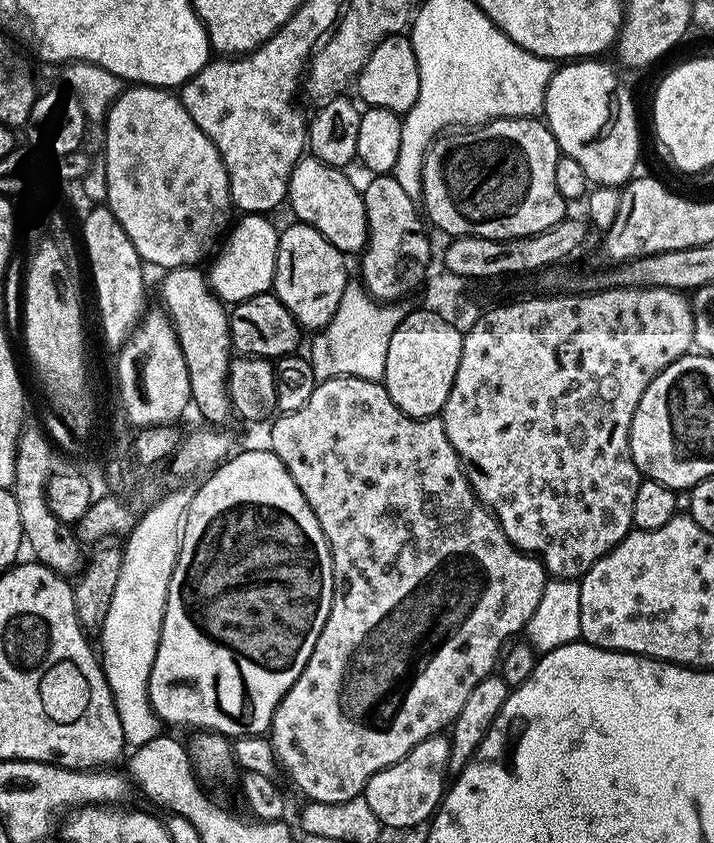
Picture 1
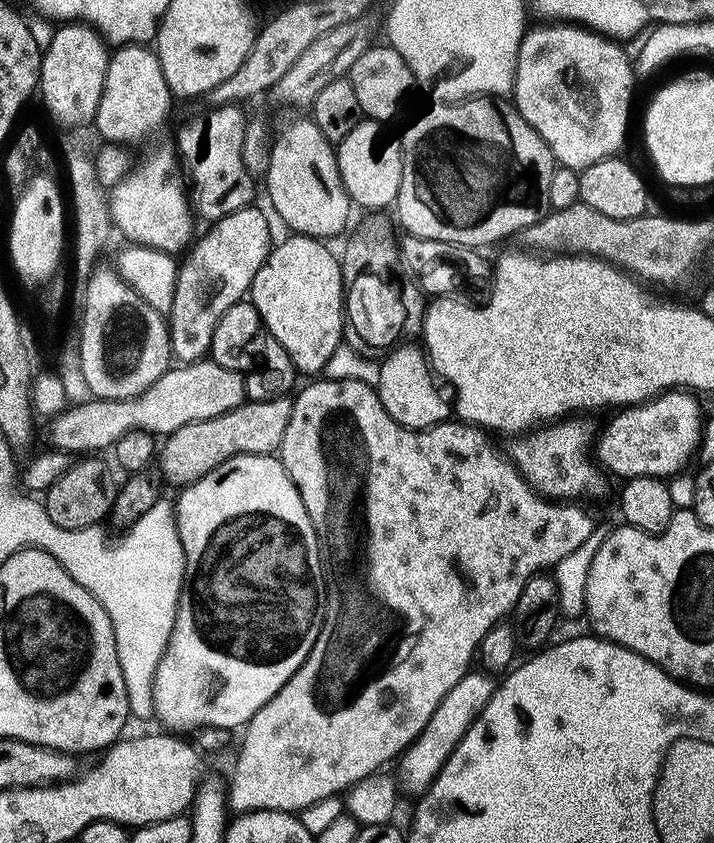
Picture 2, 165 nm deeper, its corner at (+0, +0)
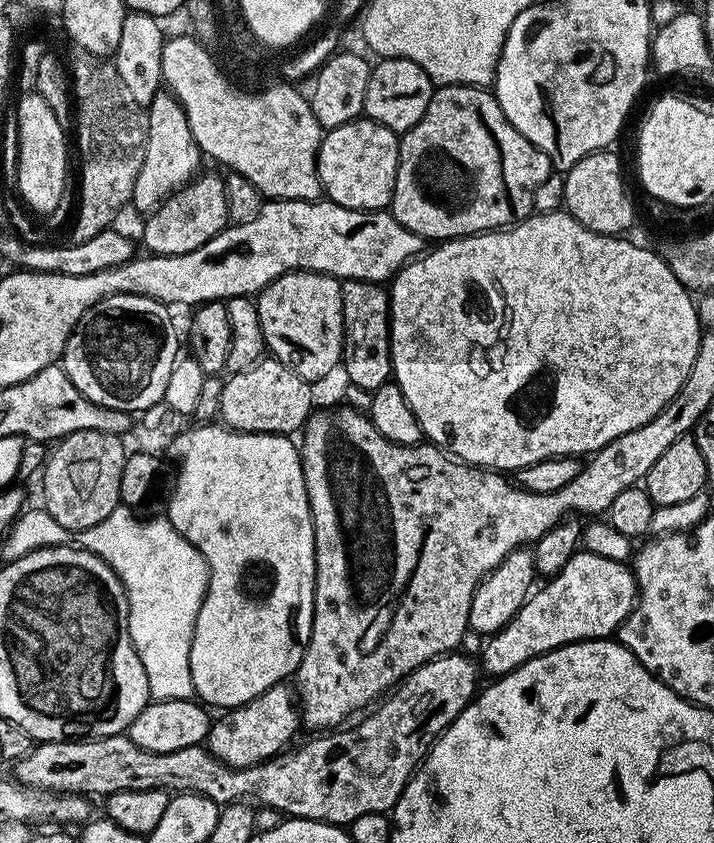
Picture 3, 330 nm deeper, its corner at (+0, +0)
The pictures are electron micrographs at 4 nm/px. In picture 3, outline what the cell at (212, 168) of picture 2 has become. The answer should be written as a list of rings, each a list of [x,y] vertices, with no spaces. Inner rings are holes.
[[[197,175],[191,182],[176,189],[147,217],[149,220],[144,224],[144,244],[149,253],[177,256],[193,252],[229,227],[224,176],[202,175]]]

